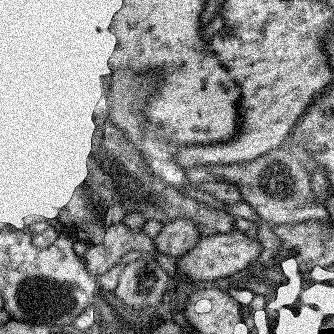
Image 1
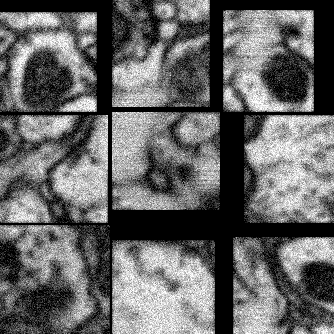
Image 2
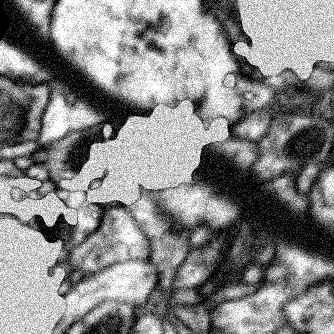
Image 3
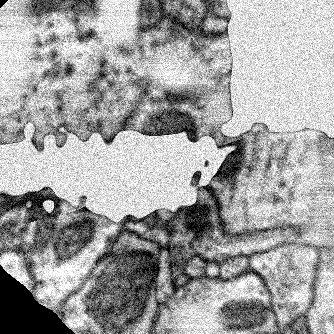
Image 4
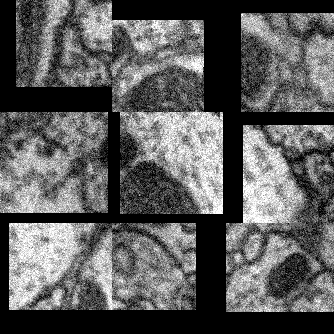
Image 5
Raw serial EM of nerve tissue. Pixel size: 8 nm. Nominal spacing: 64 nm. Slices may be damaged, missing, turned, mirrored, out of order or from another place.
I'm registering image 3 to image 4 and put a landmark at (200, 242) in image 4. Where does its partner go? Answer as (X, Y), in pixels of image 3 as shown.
(65, 164)

